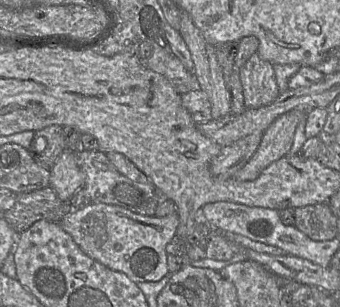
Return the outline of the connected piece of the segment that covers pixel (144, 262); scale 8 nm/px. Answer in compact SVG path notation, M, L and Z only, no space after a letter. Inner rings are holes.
M89 203L72 210L59 224L90 258L124 273L135 283L156 282L169 272L166 245L176 235L179 216L177 212L163 217L145 216L121 206Z

